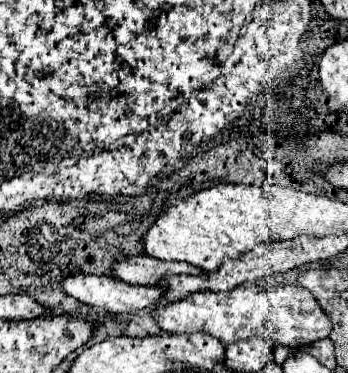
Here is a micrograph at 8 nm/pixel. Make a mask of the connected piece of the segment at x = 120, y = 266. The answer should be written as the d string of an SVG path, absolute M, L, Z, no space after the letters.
M134 256L122 262L114 264L114 276L122 278L126 284L140 284L140 286L152 286L162 284L166 276L176 274L204 274L200 268L186 264L186 262L162 262L152 256Z

